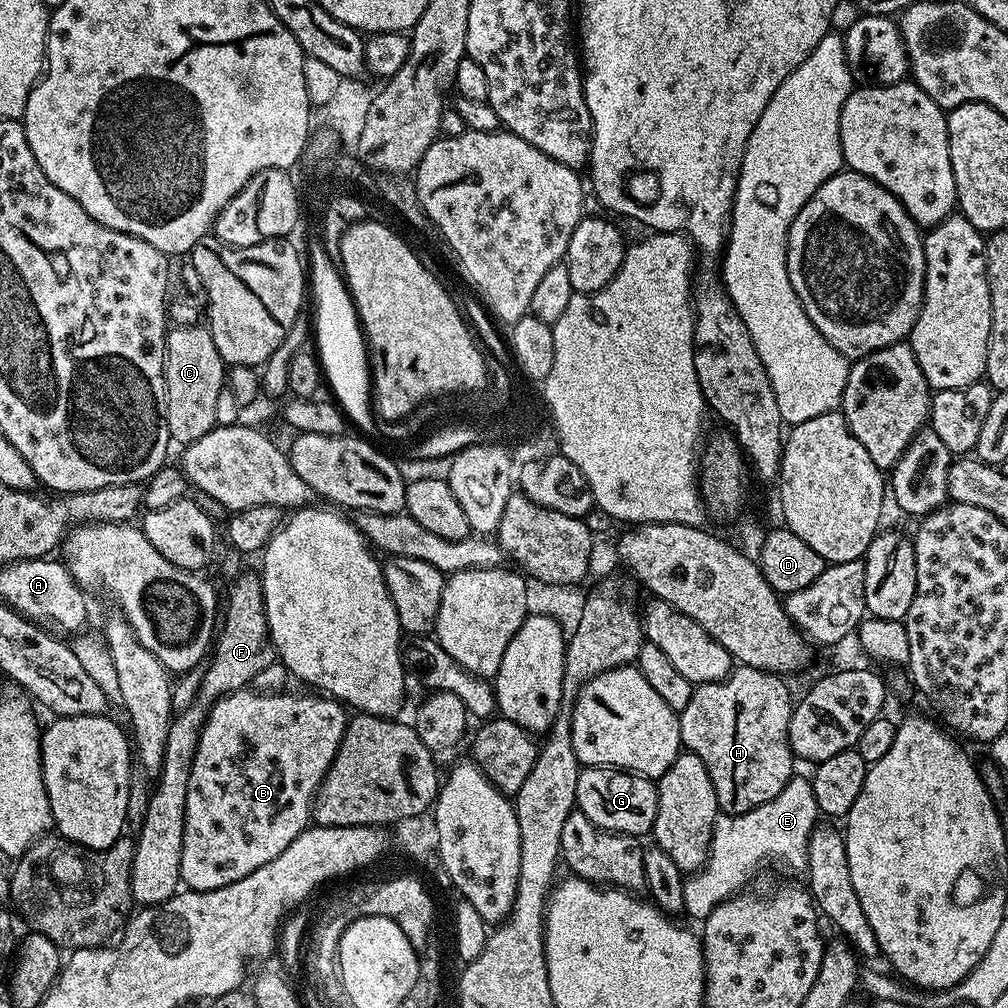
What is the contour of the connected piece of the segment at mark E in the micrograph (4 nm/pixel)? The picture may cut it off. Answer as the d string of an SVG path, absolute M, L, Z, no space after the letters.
M794 774L770 802L742 815L719 815L712 831L711 846L704 865L684 881L684 912L697 920L708 917L729 897L739 893L769 858L800 869L807 861L809 836L820 818L817 799L809 777Z

